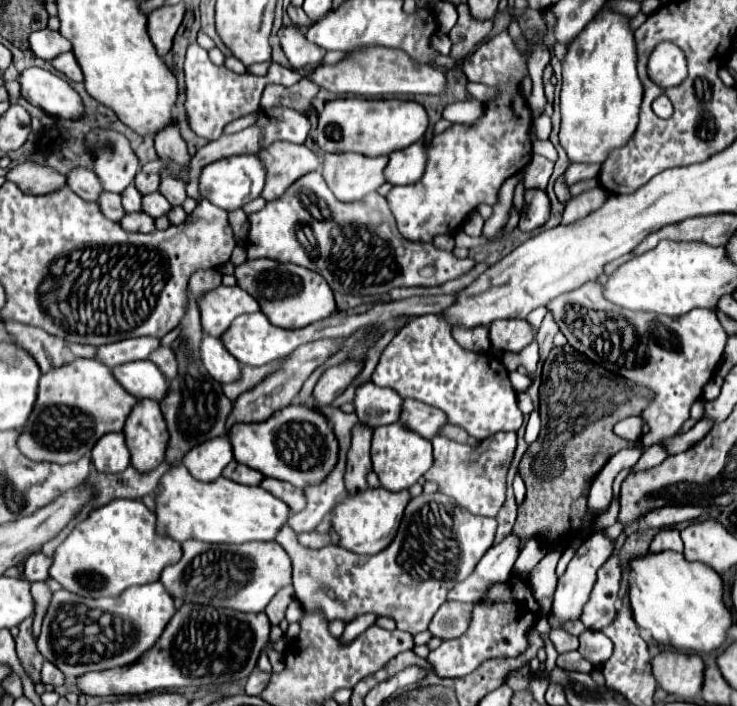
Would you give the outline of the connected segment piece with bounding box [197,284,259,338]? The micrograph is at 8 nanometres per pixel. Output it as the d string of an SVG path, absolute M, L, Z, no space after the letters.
M219 286L197 298L205 334L219 338L241 314L259 312L259 304L239 286Z

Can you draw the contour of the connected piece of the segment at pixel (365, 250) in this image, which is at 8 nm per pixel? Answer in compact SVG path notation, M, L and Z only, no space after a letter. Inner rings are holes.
M319 170L309 172L301 178L297 178L281 198L267 202L263 210L255 212L249 216L249 234L247 234L247 258L275 258L279 262L293 262L299 266L305 266L317 274L321 274L327 284L331 286L333 292L341 294L351 294L351 296L377 296L377 294L387 294L393 288L415 288L415 286L441 286L447 280L455 280L469 270L473 270L475 260L465 258L459 260L451 252L437 250L433 244L421 244L421 242L409 242L405 240L393 220L393 214L389 212L387 200L379 196L377 192L367 194L361 202L339 202L329 186L325 184L323 176ZM309 226L315 238L315 248L307 248L299 234L303 228Z

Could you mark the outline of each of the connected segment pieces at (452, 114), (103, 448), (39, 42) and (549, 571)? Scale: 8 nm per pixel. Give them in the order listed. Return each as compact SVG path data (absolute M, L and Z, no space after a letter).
M479 100L457 102L446 106L442 118L451 123L471 124L483 114L483 103Z
M121 432L105 434L93 446L93 464L99 472L123 472L129 466L129 450Z
M37 30L29 36L31 50L41 58L41 60L53 60L63 52L71 50L71 42L63 38L59 32L53 30Z
M549 552L529 574L529 584L531 584L533 596L537 598L537 601L549 598L551 592L555 590L555 584L557 584L555 568L557 568L559 556L561 556L559 552Z

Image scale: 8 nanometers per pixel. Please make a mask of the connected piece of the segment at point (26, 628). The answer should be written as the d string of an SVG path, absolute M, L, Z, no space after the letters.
M29 616L21 626L19 626L19 634L17 634L17 658L23 666L23 670L29 674L31 682L33 684L39 684L41 676L41 666L45 662L45 658L39 654L37 646L35 646L35 638L33 638L33 630L31 630L31 624L33 624L33 616Z

